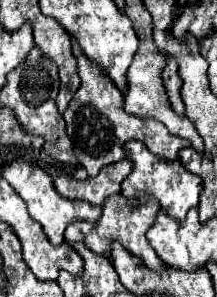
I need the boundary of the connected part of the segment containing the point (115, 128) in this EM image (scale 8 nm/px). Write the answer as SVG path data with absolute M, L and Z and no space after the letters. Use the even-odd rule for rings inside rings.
M73 39L73 55L77 59L81 85L75 91L73 99L69 101L69 107L65 109L63 117L67 123L67 135L73 141L73 153L77 157L79 165L83 165L87 169L89 177L95 177L95 173L99 173L99 169L103 165L123 159L125 157L123 143L131 141L131 139L139 139L141 143L145 143L151 149L151 153L155 153L159 157L167 157L167 159L179 157L179 149L191 145L189 141L183 141L181 137L171 135L159 121L141 119L141 117L133 117L133 115L125 113L123 103L121 103L123 93L117 89L117 85L107 77L107 73L99 65L95 65L93 61L87 59L83 49L75 43L77 41Z

